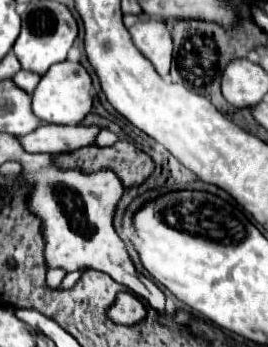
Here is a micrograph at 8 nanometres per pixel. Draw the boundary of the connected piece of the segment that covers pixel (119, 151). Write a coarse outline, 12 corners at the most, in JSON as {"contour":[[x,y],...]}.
{"contour":[[125,140],[59,154],[81,172],[109,168],[123,186],[141,184],[153,160]]}

